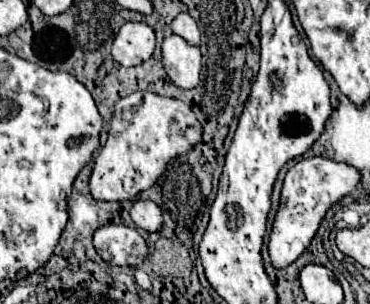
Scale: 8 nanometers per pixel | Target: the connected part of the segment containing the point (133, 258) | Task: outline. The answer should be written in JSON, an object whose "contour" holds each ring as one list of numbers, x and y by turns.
{"contour":[[107,224,95,230,93,246,97,254,115,266,139,266,147,254,147,242,137,228,123,224]]}

